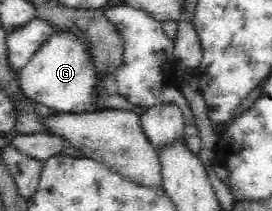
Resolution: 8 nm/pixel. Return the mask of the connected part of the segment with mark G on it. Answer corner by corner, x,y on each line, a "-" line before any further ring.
57,31
20,71
20,87
36,104
54,109
57,114
89,112
95,103
95,65
91,64
84,45
64,31

